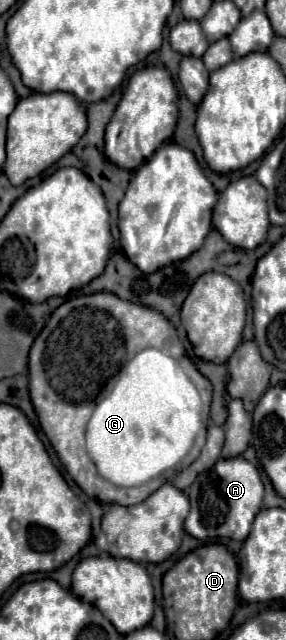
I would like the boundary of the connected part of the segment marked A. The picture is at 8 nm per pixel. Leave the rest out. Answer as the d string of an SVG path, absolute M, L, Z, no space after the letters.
M242 456L220 458L212 468L202 472L188 488L190 514L184 522L184 530L198 540L206 540L206 536L244 540L252 528L254 516L262 508L262 496L264 484L254 464L250 464Z

